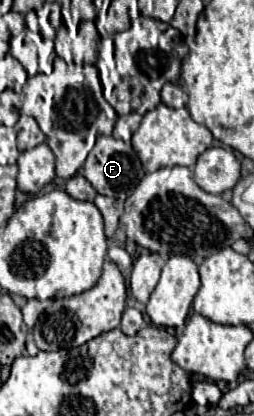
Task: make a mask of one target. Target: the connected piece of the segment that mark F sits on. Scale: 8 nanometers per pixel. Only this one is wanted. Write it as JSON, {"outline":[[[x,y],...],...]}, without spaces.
{"outline":[[[100,136],[96,140],[96,146],[92,148],[92,152],[86,158],[82,174],[86,176],[86,180],[94,186],[94,190],[98,194],[124,202],[132,194],[132,188],[136,188],[136,184],[144,178],[144,168],[140,164],[138,154],[134,152],[132,144],[116,140],[114,136]]]}

